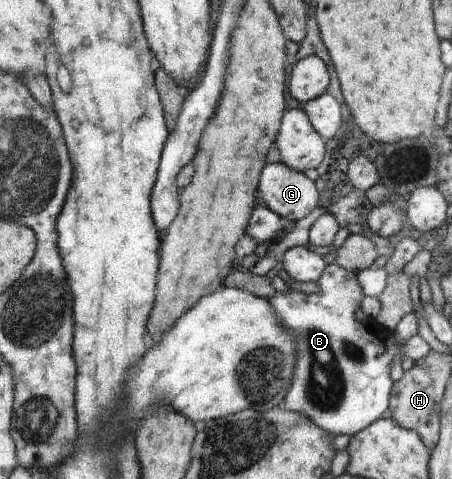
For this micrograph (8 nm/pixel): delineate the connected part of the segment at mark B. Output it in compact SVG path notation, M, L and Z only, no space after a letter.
M336 263L329 264L316 283L319 287L319 293L305 294L304 292L277 292L269 300L270 304L282 317L284 324L290 329L294 342L296 343L297 359L296 367L294 368L293 382L280 407L307 416L312 420L312 423L316 423L318 426L325 428L325 431L331 432L333 435L347 434L352 436L359 433L361 430L364 430L367 426L371 426L376 420L385 418L385 415L389 415L389 406L393 398L393 389L397 383L397 379L393 379L393 367L397 367L397 359L394 359L394 357L398 354L400 358L405 356L402 354L401 348L407 344L413 335L417 335L418 317L414 312L408 313L401 321L399 321L399 323L397 323L397 327L394 329L394 336L391 339L381 339L381 335L377 335L377 331L374 331L373 327L369 327L369 317L361 310L361 301L364 296L362 295L362 289L357 281L356 274L347 271Z

